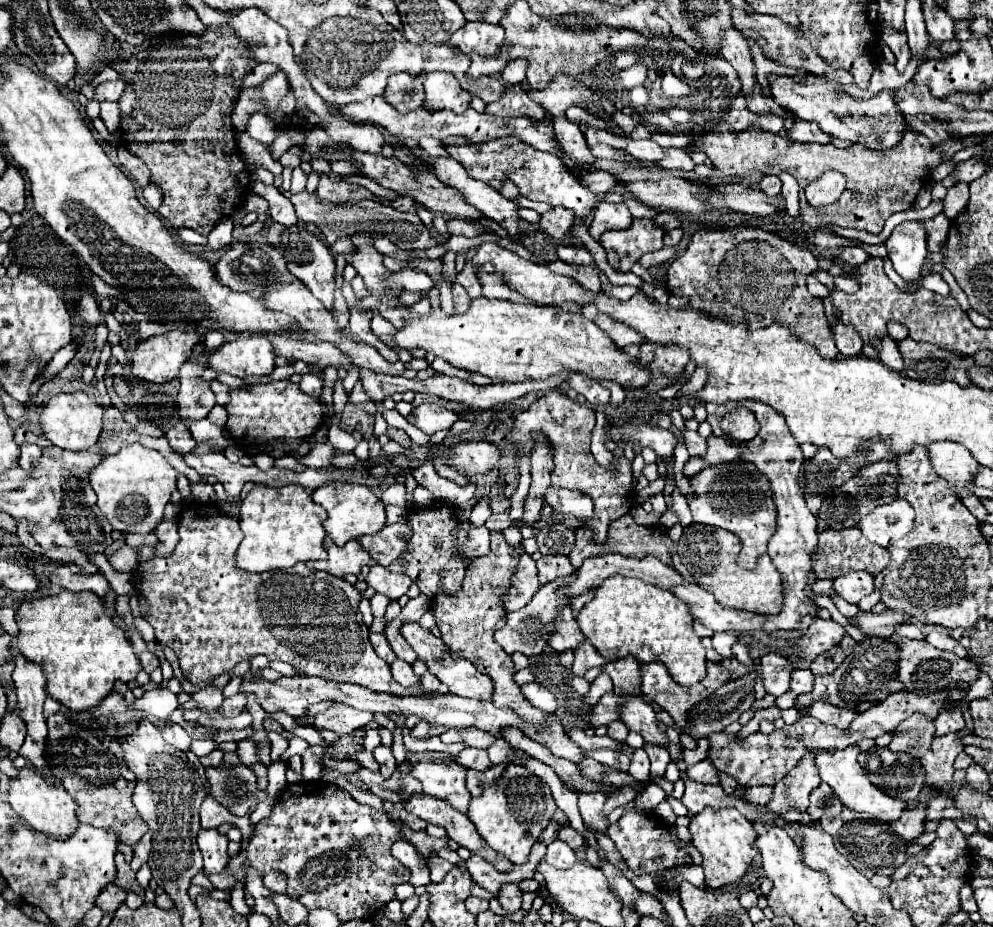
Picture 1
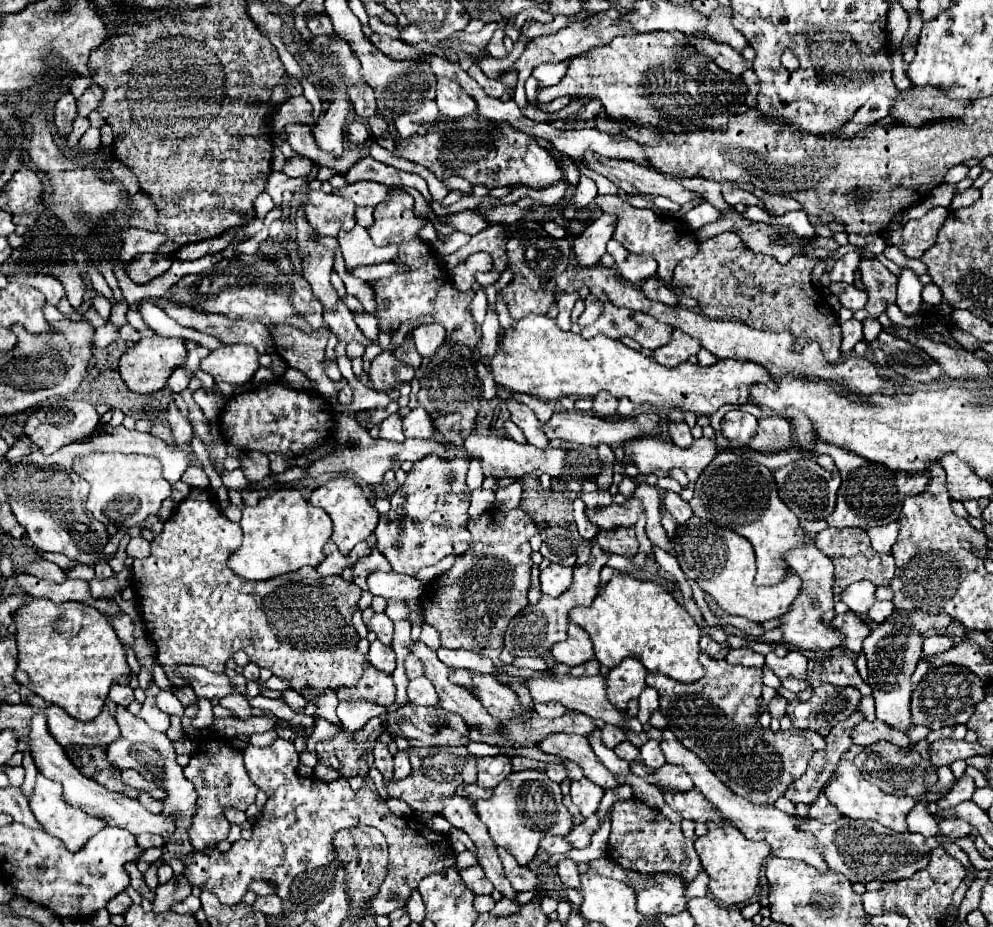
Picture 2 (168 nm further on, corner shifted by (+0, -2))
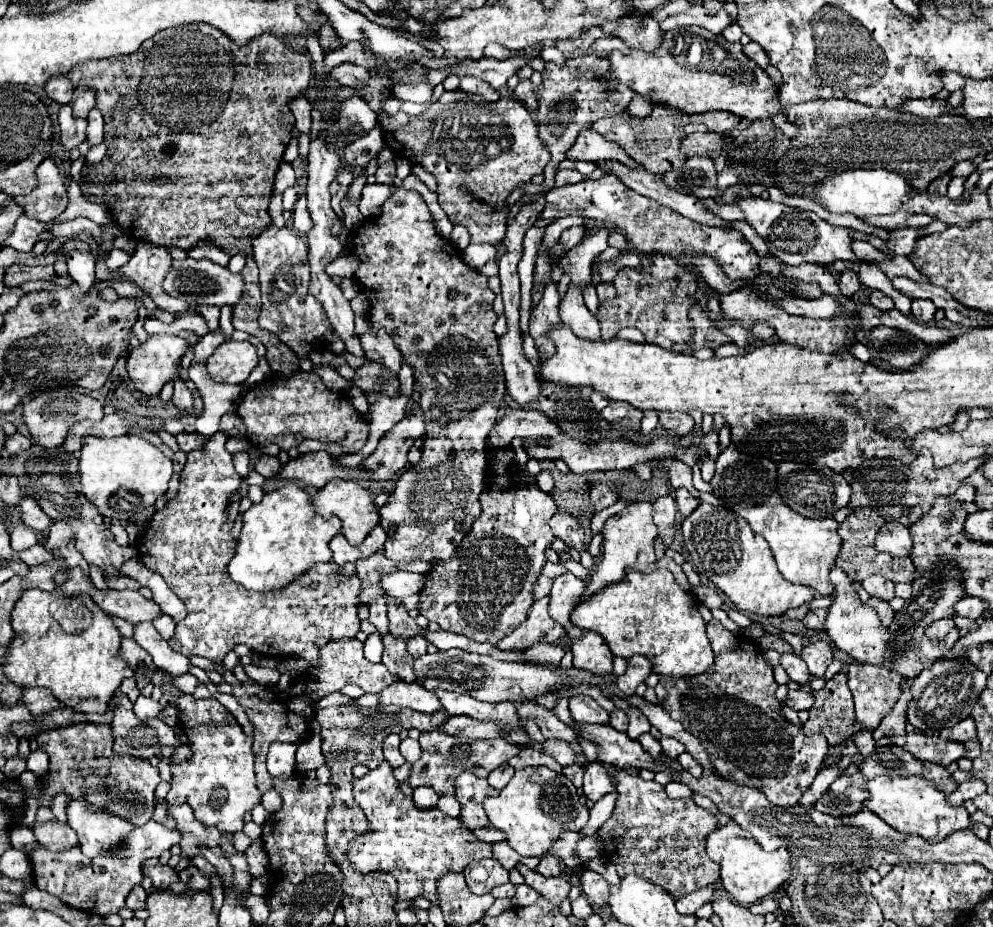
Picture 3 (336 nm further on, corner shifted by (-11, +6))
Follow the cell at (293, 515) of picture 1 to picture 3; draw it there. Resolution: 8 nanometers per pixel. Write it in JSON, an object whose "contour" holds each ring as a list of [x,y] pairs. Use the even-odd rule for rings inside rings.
{"contour":[[[289,483],[281,489],[265,493],[263,501],[251,505],[243,513],[243,529],[239,535],[237,553],[227,571],[235,583],[253,591],[271,591],[285,587],[309,567],[331,561],[329,541],[341,531],[341,519],[323,519],[305,489]]]}

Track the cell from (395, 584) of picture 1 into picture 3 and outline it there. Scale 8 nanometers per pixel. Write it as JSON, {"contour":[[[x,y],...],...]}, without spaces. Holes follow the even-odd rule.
{"contour":[[[393,571],[381,579],[385,595],[391,597],[407,597],[419,593],[423,589],[423,583],[425,583],[425,575],[409,573],[409,571]]]}

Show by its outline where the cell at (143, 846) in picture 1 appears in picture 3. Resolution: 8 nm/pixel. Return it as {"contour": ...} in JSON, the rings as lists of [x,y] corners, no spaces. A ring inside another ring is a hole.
{"contour":[[[164,799],[157,800],[152,818],[156,822],[165,825],[165,827],[169,827],[169,829],[175,829],[175,821],[173,821],[171,815],[167,813],[167,806]]]}

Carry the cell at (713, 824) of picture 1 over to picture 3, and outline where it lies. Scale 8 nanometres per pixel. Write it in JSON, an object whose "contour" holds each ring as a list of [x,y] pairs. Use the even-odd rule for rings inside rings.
{"contour":[[[733,821],[709,833],[707,855],[711,861],[721,865],[721,883],[741,905],[751,905],[763,899],[765,895],[775,891],[779,885],[783,885],[791,875],[791,865],[789,865],[791,853],[785,847],[767,853],[759,843],[755,843],[755,839],[747,831],[743,831]]]}

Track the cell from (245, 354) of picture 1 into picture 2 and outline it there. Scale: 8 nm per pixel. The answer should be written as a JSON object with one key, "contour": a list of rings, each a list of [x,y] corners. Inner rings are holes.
{"contour":[[[220,345],[200,361],[200,369],[216,383],[244,385],[258,371],[258,351],[252,345]]]}

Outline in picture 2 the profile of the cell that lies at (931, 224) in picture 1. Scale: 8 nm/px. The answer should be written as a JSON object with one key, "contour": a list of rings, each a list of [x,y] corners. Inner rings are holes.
{"contour":[[[934,207],[930,209],[922,219],[918,221],[908,221],[902,227],[902,253],[906,257],[922,257],[926,249],[930,249],[936,241],[938,229],[942,227],[942,223],[948,217],[948,209],[944,207]]]}

